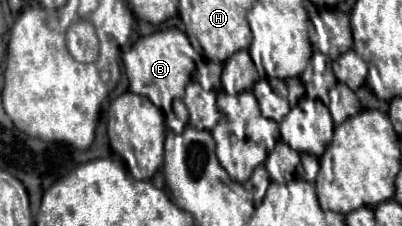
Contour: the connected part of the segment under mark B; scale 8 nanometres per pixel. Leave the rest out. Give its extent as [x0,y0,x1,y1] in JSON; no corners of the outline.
[124,28,200,111]

